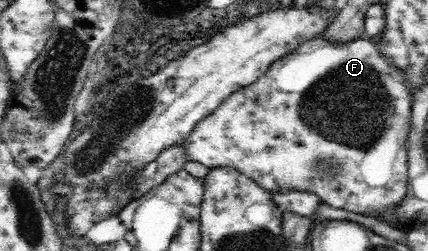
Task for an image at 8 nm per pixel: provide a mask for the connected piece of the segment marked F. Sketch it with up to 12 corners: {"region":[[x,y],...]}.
{"region":[[316,35],[198,122],[187,160],[396,227],[412,94]]}

